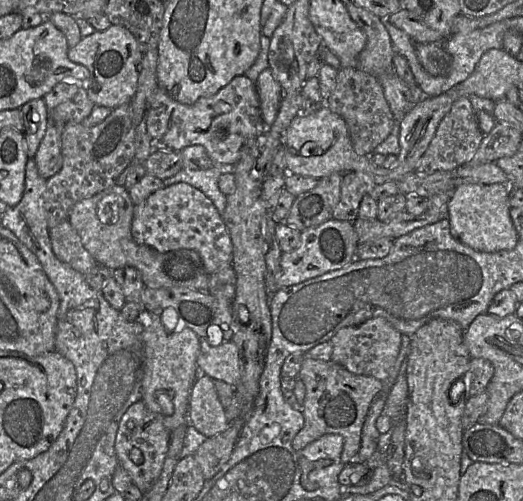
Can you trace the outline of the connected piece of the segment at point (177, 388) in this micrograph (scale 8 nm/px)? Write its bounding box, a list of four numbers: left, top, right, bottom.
[142,313,200,433]

